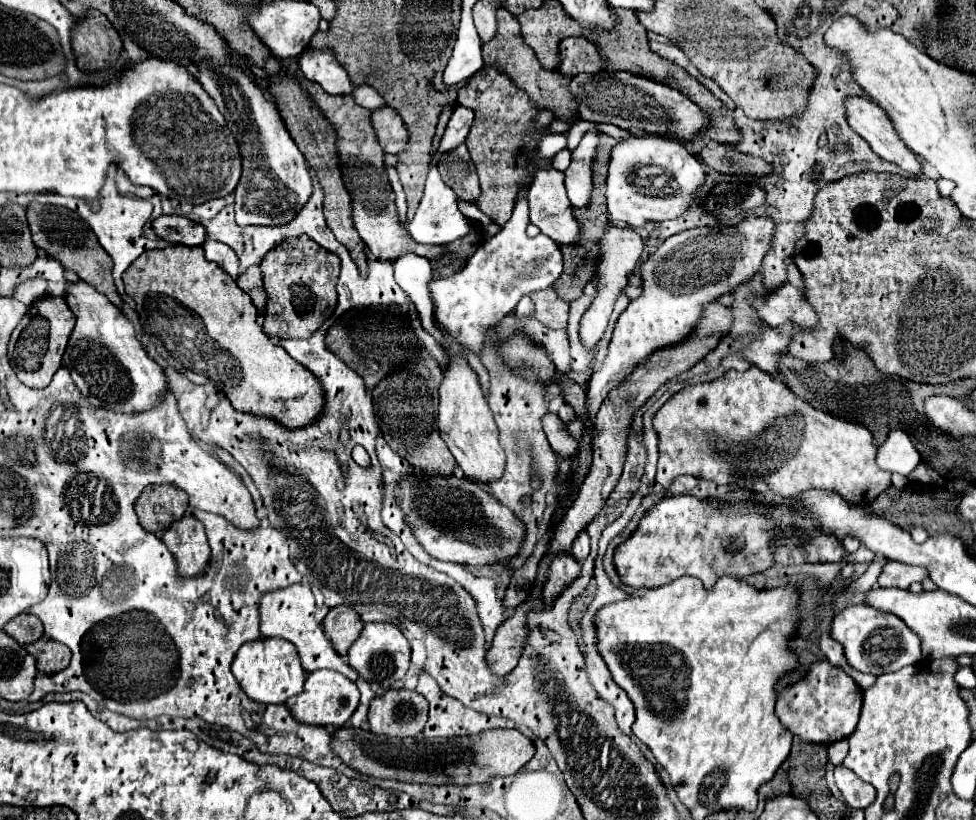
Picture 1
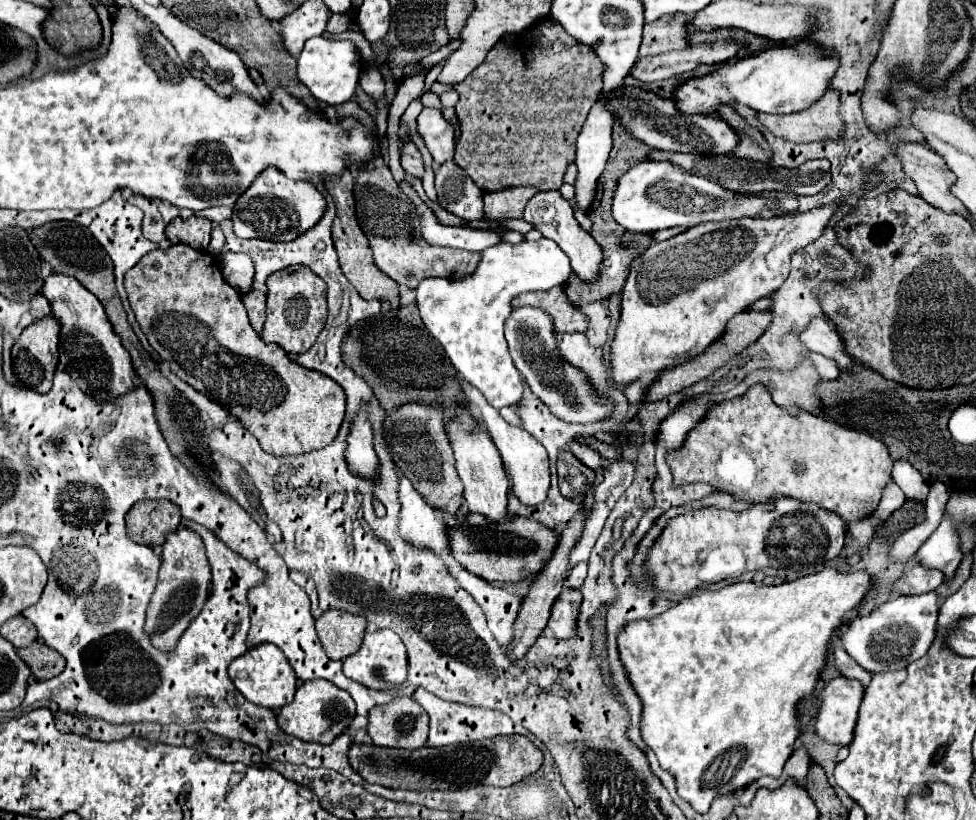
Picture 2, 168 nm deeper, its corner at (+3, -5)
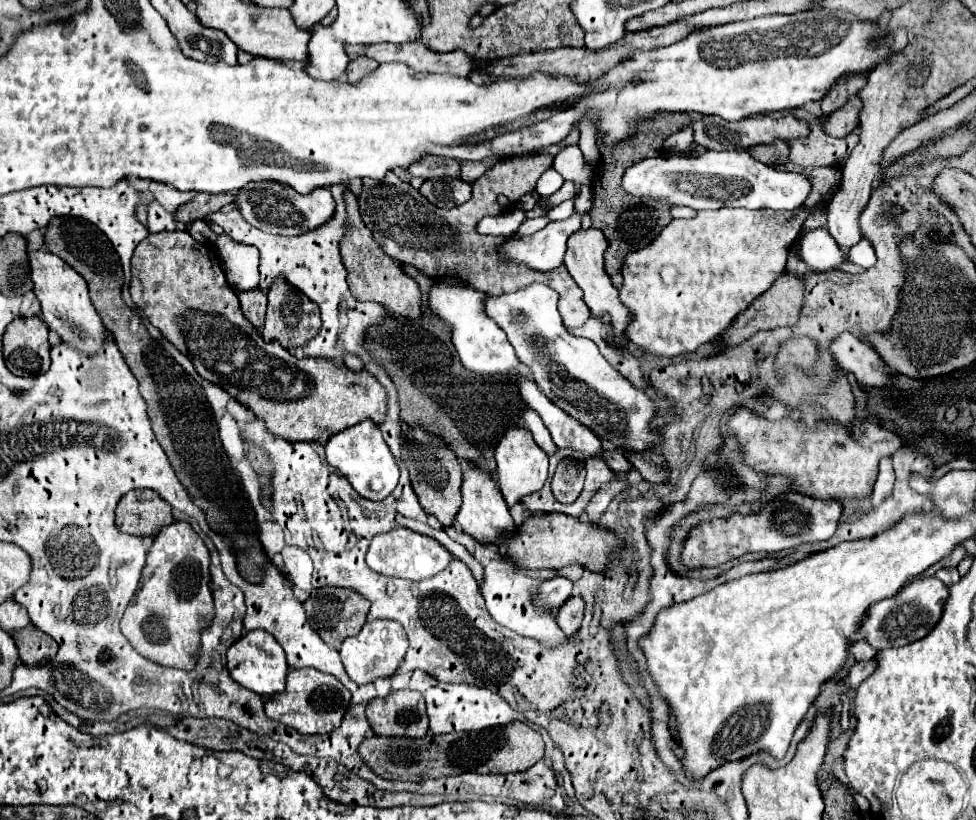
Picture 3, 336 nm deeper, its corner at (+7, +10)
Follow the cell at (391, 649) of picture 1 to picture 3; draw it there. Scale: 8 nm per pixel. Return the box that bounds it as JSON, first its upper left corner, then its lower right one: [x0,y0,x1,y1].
[340,619,408,685]

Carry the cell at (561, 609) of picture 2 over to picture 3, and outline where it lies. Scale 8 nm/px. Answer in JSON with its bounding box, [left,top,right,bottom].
[556,597,584,637]

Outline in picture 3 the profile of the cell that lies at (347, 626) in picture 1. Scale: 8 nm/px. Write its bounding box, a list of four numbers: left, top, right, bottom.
[304,587,370,649]

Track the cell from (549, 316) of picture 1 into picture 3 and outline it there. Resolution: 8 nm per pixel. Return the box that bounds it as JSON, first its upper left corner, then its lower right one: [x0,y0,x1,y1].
[358,153,590,329]

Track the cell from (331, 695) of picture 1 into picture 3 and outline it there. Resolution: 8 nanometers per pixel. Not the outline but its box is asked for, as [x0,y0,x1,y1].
[264,669,350,735]

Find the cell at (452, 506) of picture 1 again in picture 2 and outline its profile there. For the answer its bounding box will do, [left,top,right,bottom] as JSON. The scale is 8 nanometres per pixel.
[446,512,558,582]

